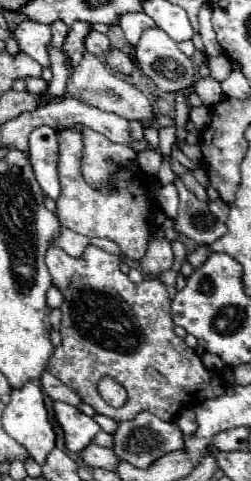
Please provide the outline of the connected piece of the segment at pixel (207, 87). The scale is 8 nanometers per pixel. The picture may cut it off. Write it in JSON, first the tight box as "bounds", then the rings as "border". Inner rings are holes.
{"bounds":[194,76,224,106],"border":[[[206,76],[206,78],[200,78],[194,86],[194,92],[200,96],[200,100],[206,104],[206,106],[214,106],[218,104],[220,100],[224,100],[224,92],[220,88],[220,82],[212,76]]]}

